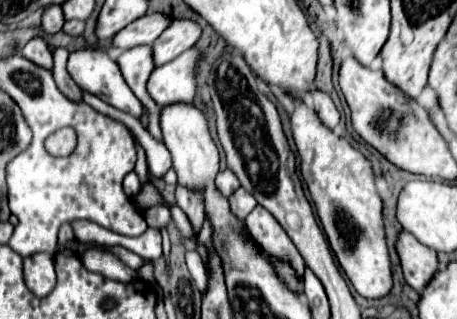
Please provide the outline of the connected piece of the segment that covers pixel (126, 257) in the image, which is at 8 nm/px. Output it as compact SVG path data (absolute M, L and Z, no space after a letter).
M110 247L110 251L114 251L132 269L140 269L146 263L146 259L142 259L140 255L136 255L136 253L132 253L132 251L124 249L124 247Z

